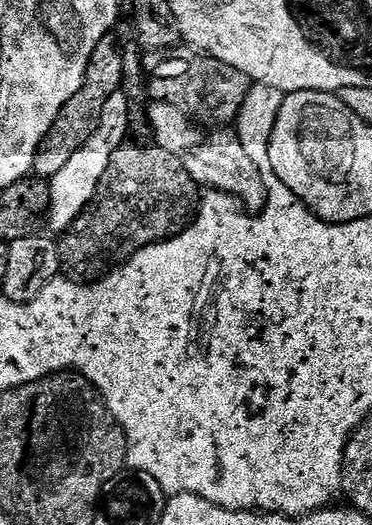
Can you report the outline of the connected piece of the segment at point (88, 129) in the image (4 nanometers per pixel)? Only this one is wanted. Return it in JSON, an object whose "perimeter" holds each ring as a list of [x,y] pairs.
{"perimeter":[[[108,36],[93,48],[93,56],[87,71],[83,77],[83,87],[76,94],[70,95],[62,103],[63,111],[55,122],[55,127],[47,134],[47,139],[38,143],[35,152],[35,164],[33,174],[36,179],[49,180],[73,160],[73,152],[77,152],[86,142],[91,139],[95,127],[99,124],[99,118],[103,115],[103,105],[109,100],[109,96],[120,93],[119,86],[125,81],[123,72],[123,52],[120,39],[115,36]]]}

